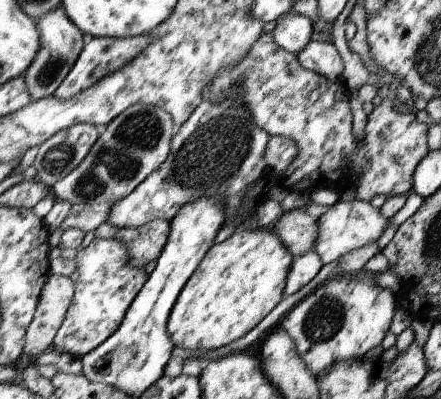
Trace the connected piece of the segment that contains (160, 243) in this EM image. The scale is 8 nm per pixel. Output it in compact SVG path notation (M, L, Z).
M155 220L138 228L122 228L114 238L125 243L131 264L144 268L150 261L158 260L168 242L170 231L170 223Z

